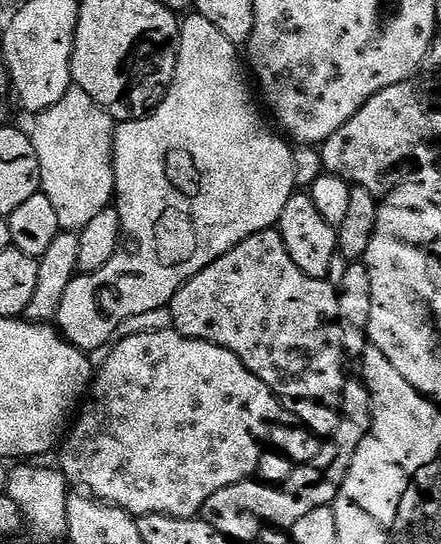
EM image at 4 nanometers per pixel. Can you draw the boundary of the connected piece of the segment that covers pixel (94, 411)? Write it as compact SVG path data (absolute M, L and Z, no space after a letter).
M163 326L157 332L134 334L133 337L123 338L112 345L110 358L96 369L91 395L80 405L79 415L72 421L60 445L59 467L70 485L77 487L78 484L81 487L78 489L84 490L92 499L114 504L116 508L122 508L134 518L147 514L163 514L191 520L200 513L203 502L207 502L207 498L211 498L215 490L223 490L227 486L243 482L256 473L263 446L275 452L282 452L284 456L293 460L294 465L300 466L309 464L315 458L315 454L319 454L322 441L296 416L291 415L281 405L274 392L266 384L259 382L259 378L255 378L255 374L251 374L251 370L247 370L247 366L243 366L243 362L239 362L235 354L231 354L231 350L220 348L211 342L189 340L183 334L173 331L172 327Z

